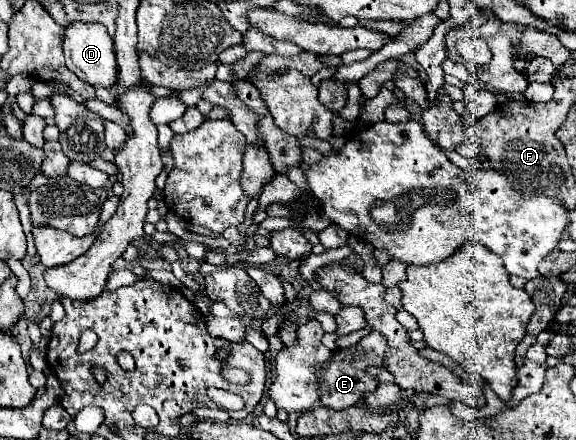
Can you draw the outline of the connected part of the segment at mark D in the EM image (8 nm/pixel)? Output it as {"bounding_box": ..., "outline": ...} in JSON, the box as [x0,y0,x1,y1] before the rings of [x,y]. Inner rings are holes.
{"bounding_box":[63,22,117,88],"outline":[[[73,22],[65,28],[63,34],[63,52],[65,52],[65,64],[77,78],[91,86],[103,86],[111,88],[117,80],[117,62],[115,62],[115,48],[113,40],[107,34],[107,28],[97,22]]]}

